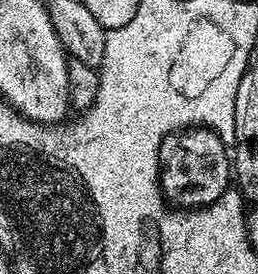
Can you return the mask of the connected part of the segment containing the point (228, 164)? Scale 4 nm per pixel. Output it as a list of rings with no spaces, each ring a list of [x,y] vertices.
[[[184,127],[171,132],[159,147],[159,187],[168,205],[180,210],[208,208],[229,188],[233,160],[228,145],[211,129]]]

